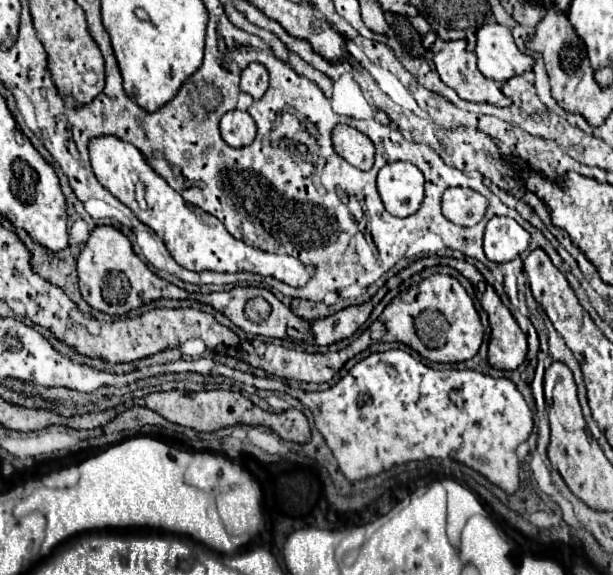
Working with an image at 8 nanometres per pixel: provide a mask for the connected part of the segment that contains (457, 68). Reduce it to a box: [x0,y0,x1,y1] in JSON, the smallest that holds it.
[426,32,512,106]

